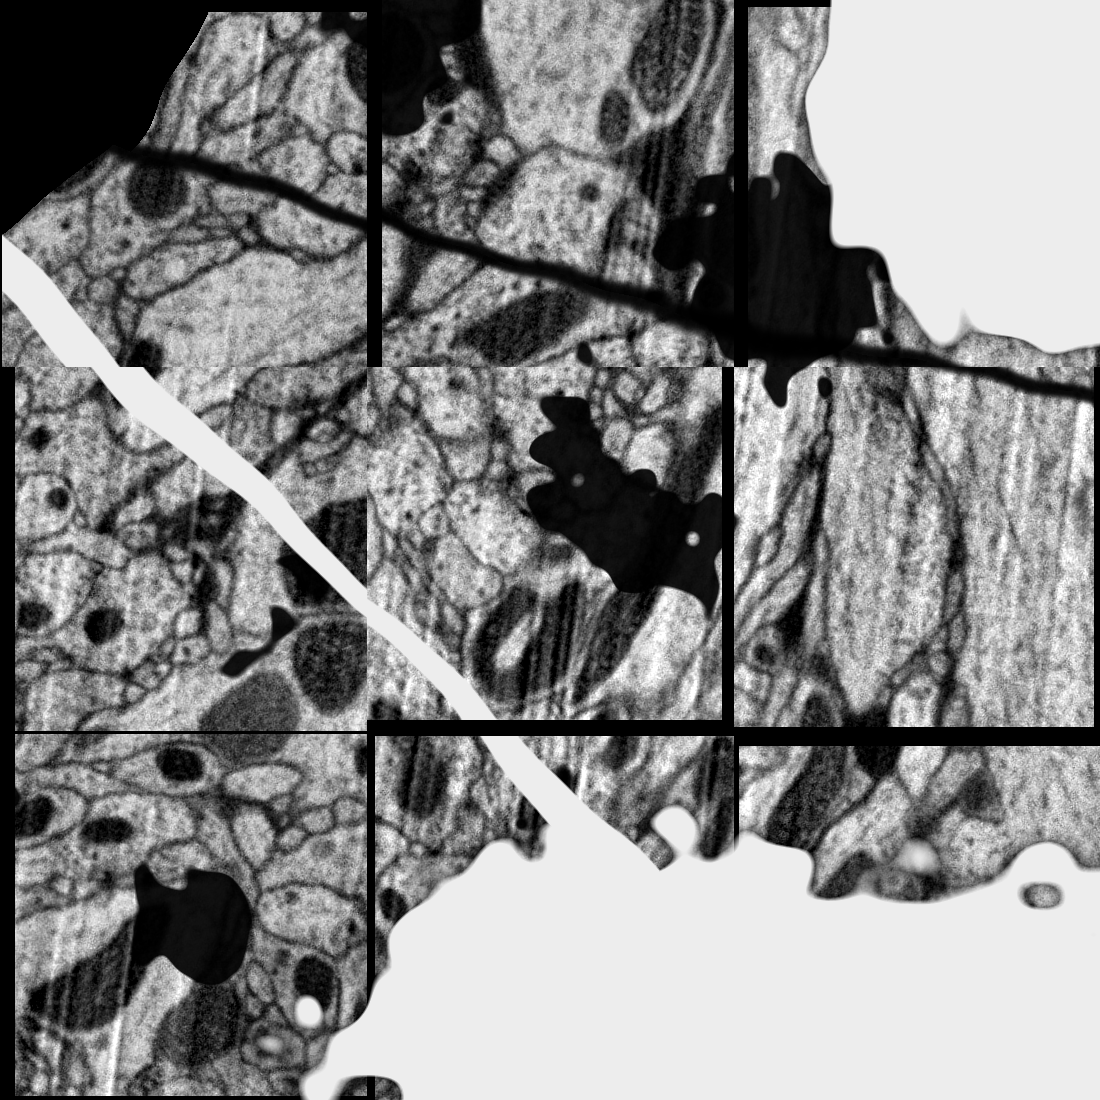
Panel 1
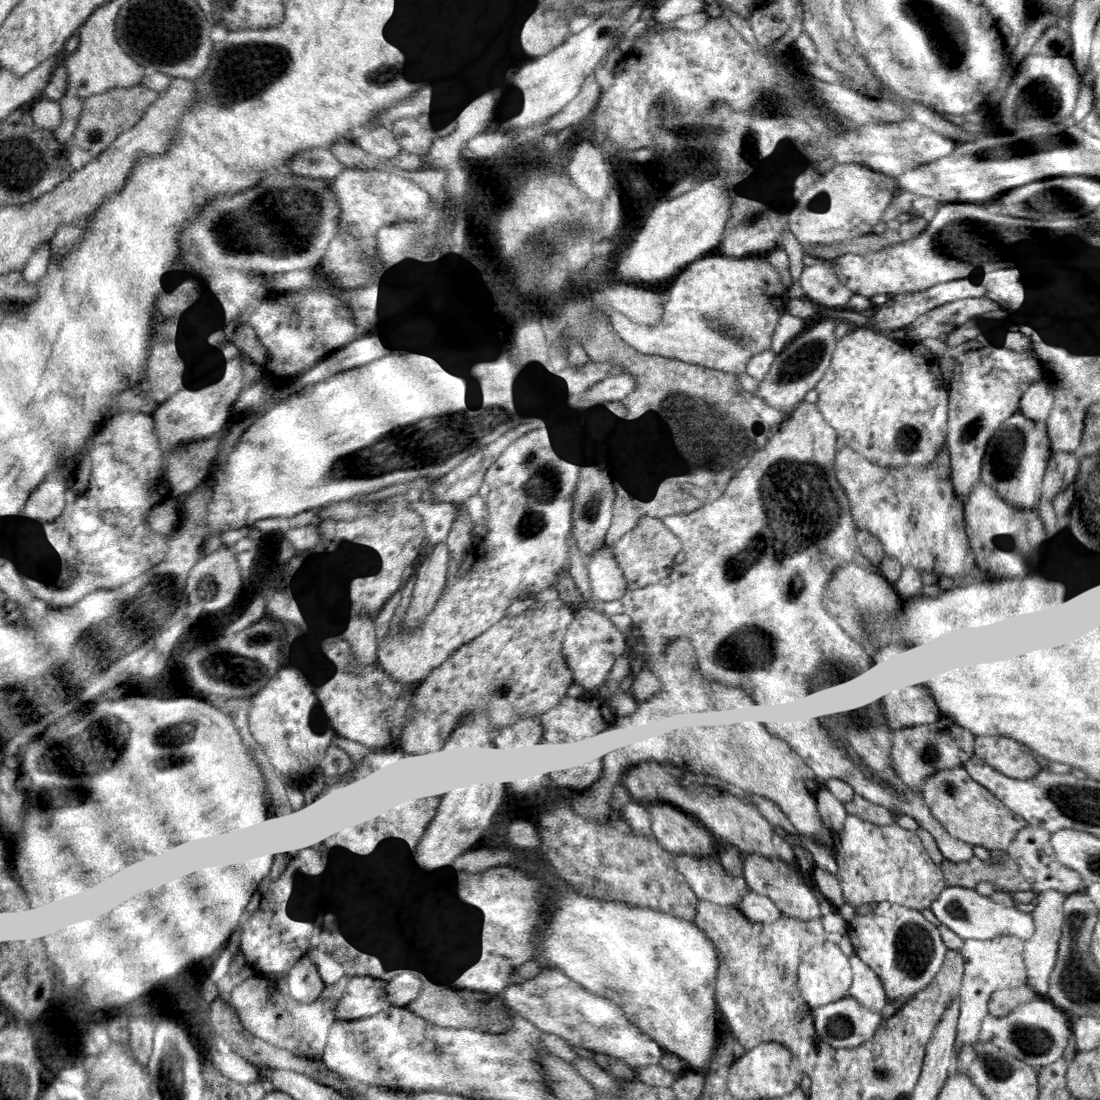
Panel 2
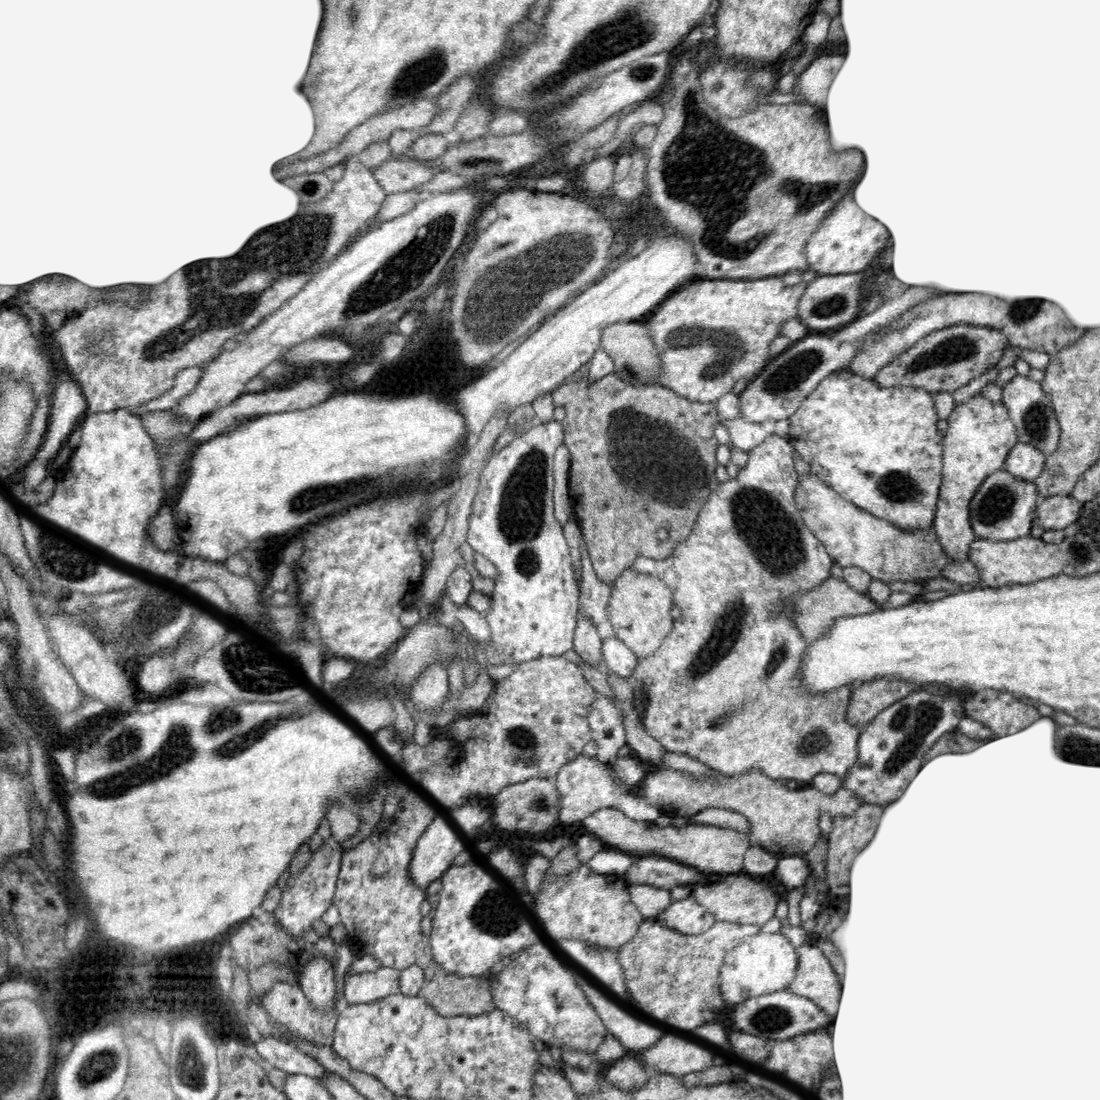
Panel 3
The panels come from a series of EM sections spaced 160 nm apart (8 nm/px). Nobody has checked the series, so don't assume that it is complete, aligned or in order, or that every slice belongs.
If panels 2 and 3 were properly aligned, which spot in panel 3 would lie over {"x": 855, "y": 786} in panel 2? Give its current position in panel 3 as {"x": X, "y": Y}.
{"x": 847, "y": 779}

